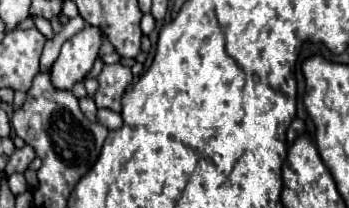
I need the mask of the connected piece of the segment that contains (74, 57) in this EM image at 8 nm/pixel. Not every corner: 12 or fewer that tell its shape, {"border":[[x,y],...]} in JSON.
{"border":[[99,29],[63,43],[51,69],[55,89],[85,81],[99,55]]}

